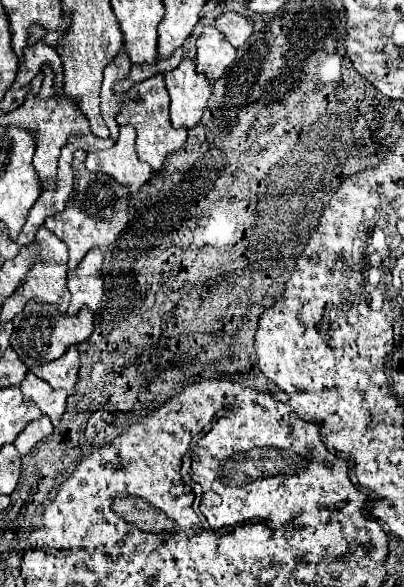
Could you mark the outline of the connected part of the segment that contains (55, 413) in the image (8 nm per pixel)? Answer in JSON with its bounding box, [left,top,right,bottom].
[20,371,68,425]

